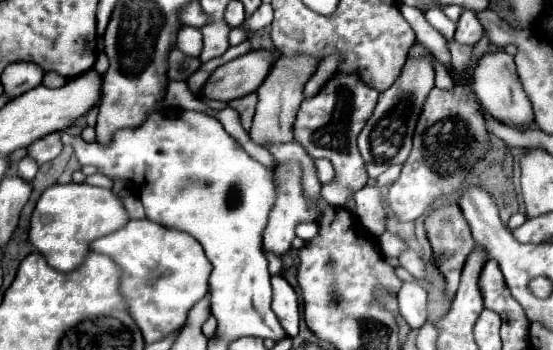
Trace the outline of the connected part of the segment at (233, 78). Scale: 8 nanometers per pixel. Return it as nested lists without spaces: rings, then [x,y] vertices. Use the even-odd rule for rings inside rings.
[[[250,50],[236,60],[220,66],[204,84],[204,98],[230,102],[258,90],[258,84],[270,74],[274,64],[274,52],[270,50]]]

